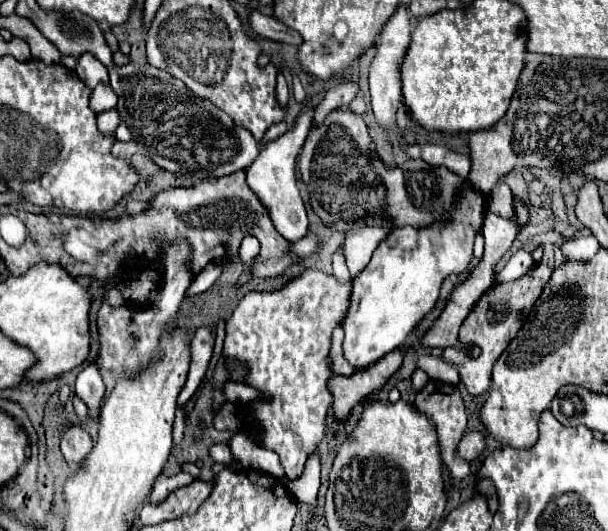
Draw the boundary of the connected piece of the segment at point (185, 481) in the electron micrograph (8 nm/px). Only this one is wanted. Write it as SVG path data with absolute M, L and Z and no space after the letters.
M178 472L176 476L166 476L166 474L162 474L162 476L156 480L156 484L154 484L154 490L152 490L152 494L150 494L150 502L156 504L156 506L158 506L158 504L164 504L174 490L178 490L178 488L182 488L182 486L188 486L192 480L194 480L194 478L192 478L190 474L186 474L186 472Z

